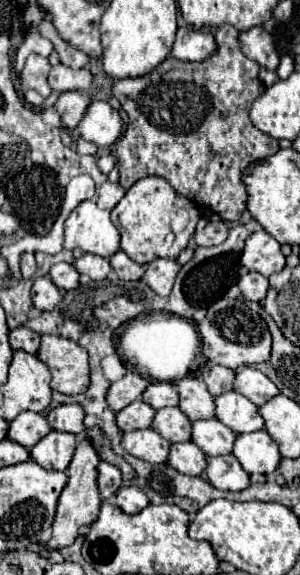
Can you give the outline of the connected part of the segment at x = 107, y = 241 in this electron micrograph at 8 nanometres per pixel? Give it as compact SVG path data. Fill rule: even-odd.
M93 200L81 202L65 222L65 248L111 258L119 250L121 234L109 210L99 210Z

